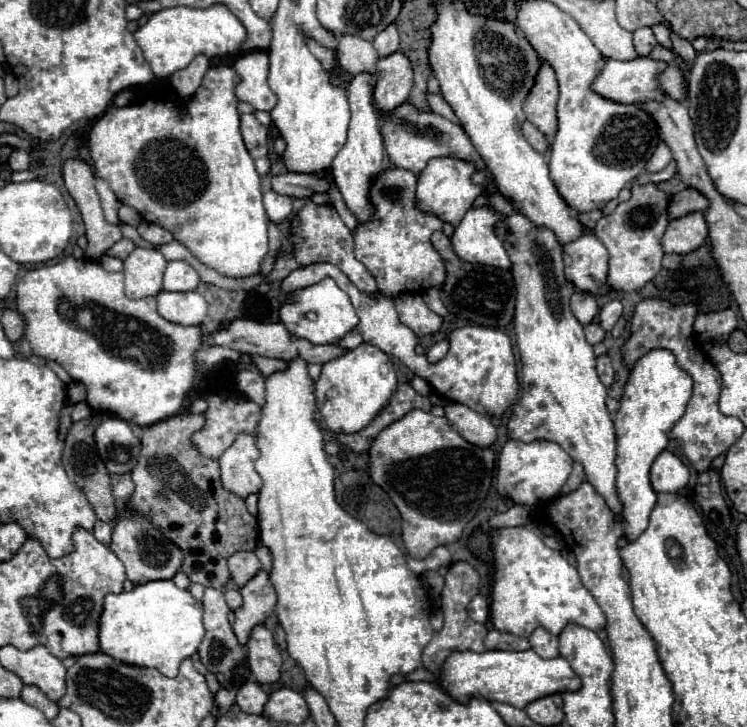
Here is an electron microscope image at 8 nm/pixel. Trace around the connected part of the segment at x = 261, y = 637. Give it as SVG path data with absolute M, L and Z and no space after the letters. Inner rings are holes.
M256 626L246 644L246 656L250 664L252 680L258 684L274 684L280 678L282 658L274 646L272 634L266 626Z

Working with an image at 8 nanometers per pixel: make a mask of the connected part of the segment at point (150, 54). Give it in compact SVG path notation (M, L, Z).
M214 4L208 8L176 6L152 14L148 22L134 34L134 38L144 52L144 58L152 66L154 76L168 78L174 72L186 68L198 54L204 54L210 60L218 56L240 54L242 44L246 42L246 28L224 4Z

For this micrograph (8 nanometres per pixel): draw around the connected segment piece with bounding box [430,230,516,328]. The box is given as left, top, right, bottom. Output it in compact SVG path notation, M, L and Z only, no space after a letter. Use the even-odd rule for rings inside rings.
M442 230L434 232L430 242L434 244L436 252L442 256L446 266L446 280L442 284L442 302L444 306L458 318L464 318L472 324L484 326L484 328L506 328L514 318L514 284L510 270L500 268L488 268L480 264L468 264L460 260L450 246L450 238L442 234Z

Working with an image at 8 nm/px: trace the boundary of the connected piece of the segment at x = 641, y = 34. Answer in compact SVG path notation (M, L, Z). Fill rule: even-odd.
M640 28L634 32L634 46L638 50L638 54L646 56L654 46L656 46L656 38L652 34L650 28Z

